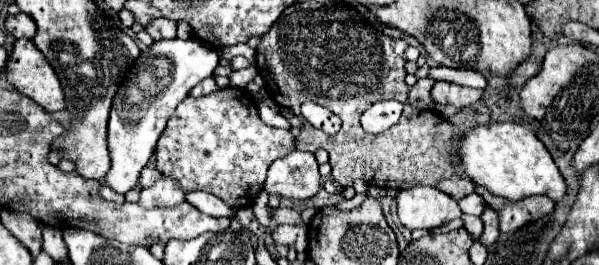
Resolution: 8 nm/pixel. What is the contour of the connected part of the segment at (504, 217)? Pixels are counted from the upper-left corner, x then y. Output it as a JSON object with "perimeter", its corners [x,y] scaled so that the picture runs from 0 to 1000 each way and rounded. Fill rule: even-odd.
{"perimeter":[[[795,698],[795,728],[808,743],[808,758],[835,811],[838,879],[855,879],[861,872],[861,857],[871,857],[875,842],[885,842],[888,826],[898,826],[902,811],[915,811],[925,789],[925,758],[908,736],[881,743],[871,758],[845,758],[841,743],[821,736],[805,698]]]}

